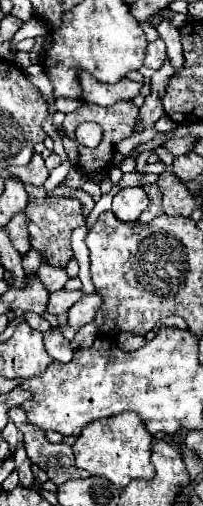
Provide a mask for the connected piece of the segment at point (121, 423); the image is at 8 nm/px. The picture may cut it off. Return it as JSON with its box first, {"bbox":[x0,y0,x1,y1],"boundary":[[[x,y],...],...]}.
{"bbox":[73,412,155,488],"boundary":[[[121,412],[113,418],[95,420],[93,424],[87,424],[85,430],[81,430],[77,442],[73,444],[75,464],[77,468],[87,470],[93,476],[111,480],[119,488],[125,488],[135,478],[151,480],[151,476],[155,474],[155,468],[149,460],[151,440],[153,436],[145,430],[145,424],[135,412]]]}

